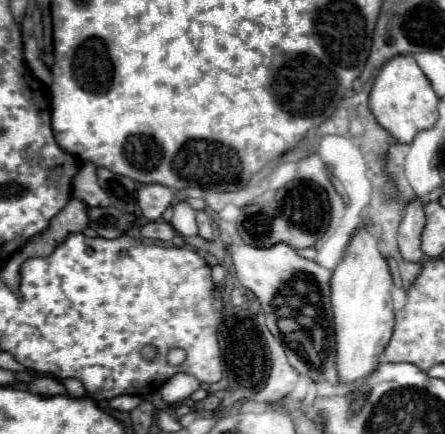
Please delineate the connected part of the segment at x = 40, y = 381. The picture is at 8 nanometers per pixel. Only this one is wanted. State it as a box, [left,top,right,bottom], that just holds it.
[28,378,66,396]

